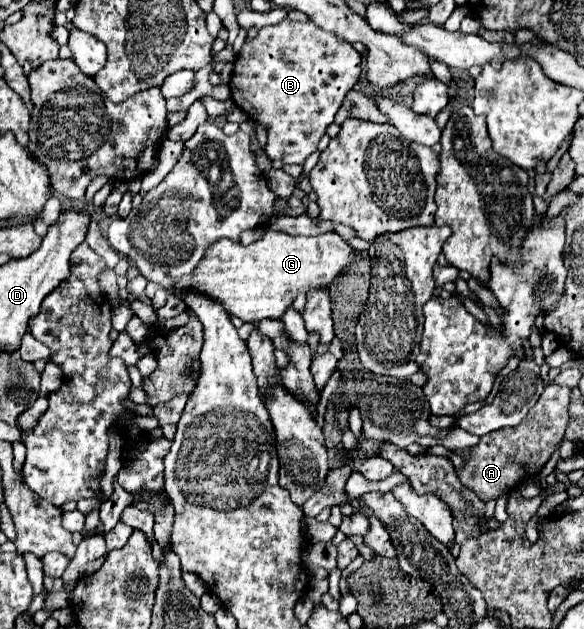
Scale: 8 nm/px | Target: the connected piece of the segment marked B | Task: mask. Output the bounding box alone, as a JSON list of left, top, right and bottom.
[230,20,362,164]

